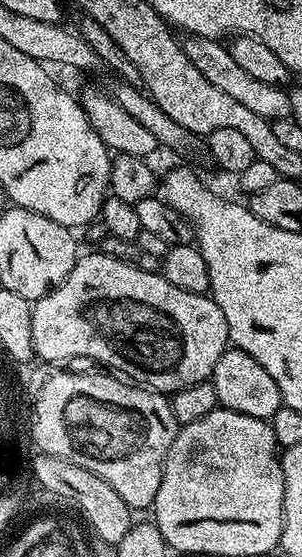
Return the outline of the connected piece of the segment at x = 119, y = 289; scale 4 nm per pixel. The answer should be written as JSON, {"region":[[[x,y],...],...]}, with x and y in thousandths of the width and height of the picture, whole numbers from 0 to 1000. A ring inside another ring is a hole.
{"region":[[[311,449],[301,460],[275,458],[262,463],[199,513],[175,517],[156,531],[109,540],[99,562],[106,621],[129,648],[315,646],[325,652],[315,655],[348,657],[460,691],[540,707],[573,707],[609,693],[692,682],[715,650],[728,650],[762,618],[755,578],[742,578],[728,549],[715,549],[692,530],[666,531],[596,521],[596,513],[570,513],[570,506],[556,506],[523,488],[464,485],[424,470],[351,460],[331,449]]]}

